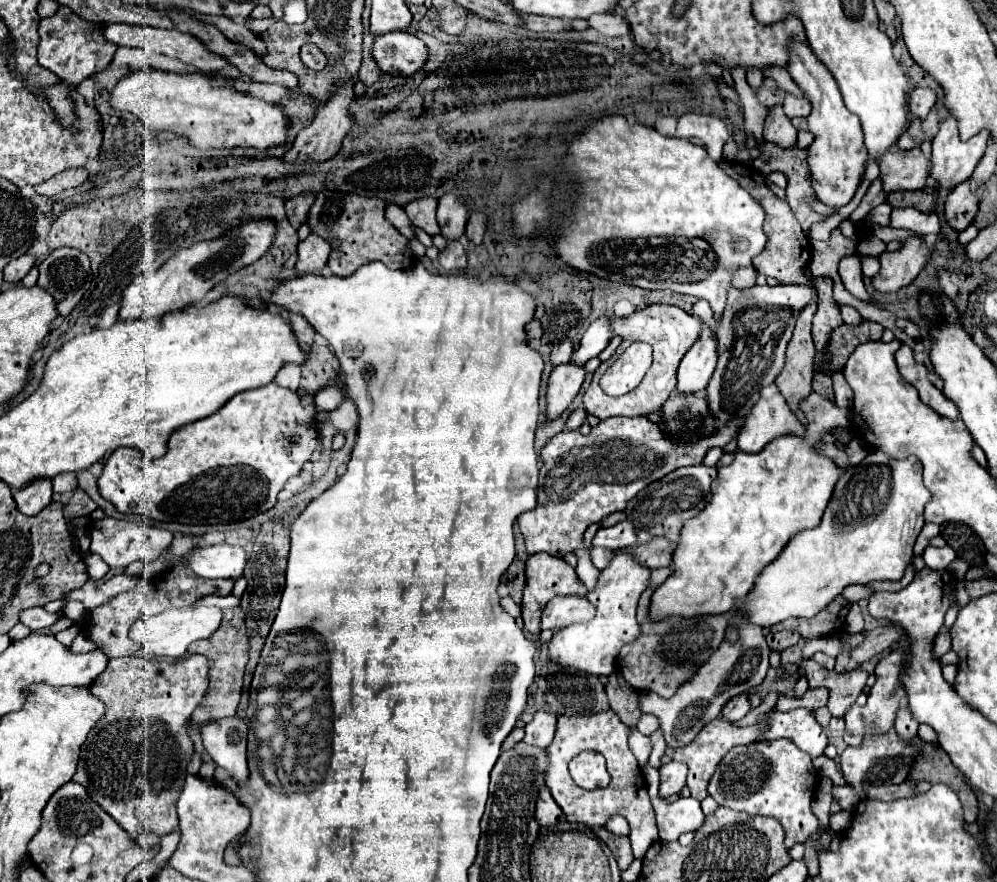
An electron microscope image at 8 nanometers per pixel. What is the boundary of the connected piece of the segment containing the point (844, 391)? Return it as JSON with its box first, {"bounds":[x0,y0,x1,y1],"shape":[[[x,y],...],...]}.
{"bounds":[833,374,853,407],"shape":[[[843,374],[833,375],[833,390],[836,405],[840,407],[849,407],[852,403],[853,391],[847,384]]]}

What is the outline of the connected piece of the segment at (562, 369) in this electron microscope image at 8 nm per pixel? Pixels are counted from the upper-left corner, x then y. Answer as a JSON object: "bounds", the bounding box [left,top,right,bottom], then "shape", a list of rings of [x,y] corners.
{"bounds":[547,362,585,422],"shape":[[[571,362],[555,368],[549,376],[547,384],[547,422],[557,420],[573,398],[579,394],[579,388],[585,380],[585,370],[579,366],[571,366]]]}

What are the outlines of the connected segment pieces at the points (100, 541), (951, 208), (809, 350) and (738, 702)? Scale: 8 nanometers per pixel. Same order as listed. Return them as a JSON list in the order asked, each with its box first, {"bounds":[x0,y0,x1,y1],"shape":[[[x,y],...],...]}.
[{"bounds":[89,518,173,568],"shape":[[[103,518],[103,520],[91,522],[89,536],[91,536],[91,552],[99,554],[109,564],[109,568],[127,568],[135,560],[149,564],[157,560],[171,546],[171,540],[173,540],[173,534],[167,530],[151,528],[143,522],[127,522],[127,520],[115,520],[115,518]]]},{"bounds":[945,180,979,232],"shape":[[[967,180],[959,184],[953,192],[949,192],[945,200],[945,220],[953,230],[961,232],[973,222],[977,208],[979,208],[979,200],[975,194],[971,194],[969,180]]]},{"bounds":[775,298,817,424],"shape":[[[813,298],[805,310],[801,310],[797,326],[793,330],[793,338],[787,346],[787,362],[779,378],[775,380],[779,392],[785,396],[789,408],[797,414],[797,418],[807,424],[803,412],[797,408],[803,398],[811,394],[811,378],[813,378],[813,356],[815,346],[811,338],[811,320],[817,310],[817,298]]]},{"bounds":[721,694,751,722],"shape":[[[741,694],[739,698],[731,698],[731,702],[727,702],[727,704],[723,706],[721,716],[723,716],[725,720],[729,720],[729,722],[737,722],[737,720],[741,720],[749,710],[751,710],[749,700],[747,700],[745,694]]]}]

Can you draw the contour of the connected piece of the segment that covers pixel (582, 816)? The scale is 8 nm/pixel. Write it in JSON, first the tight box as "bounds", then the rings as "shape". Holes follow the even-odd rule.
{"bounds":[545,710,657,858],"shape":[[[613,710],[593,714],[593,716],[559,716],[557,720],[557,732],[553,742],[547,746],[549,766],[545,770],[545,784],[549,786],[555,802],[563,810],[565,818],[569,822],[583,822],[589,828],[601,828],[605,822],[619,814],[627,818],[631,826],[631,848],[635,858],[643,858],[651,842],[657,838],[657,826],[655,826],[655,812],[651,810],[651,802],[645,788],[645,778],[641,774],[641,768],[637,764],[637,758],[633,756],[627,738],[631,734],[631,728],[625,726]],[[595,750],[601,752],[607,760],[607,770],[611,774],[611,782],[607,788],[599,790],[583,790],[575,786],[573,778],[569,773],[568,765],[571,758],[575,758],[579,752]]]}

